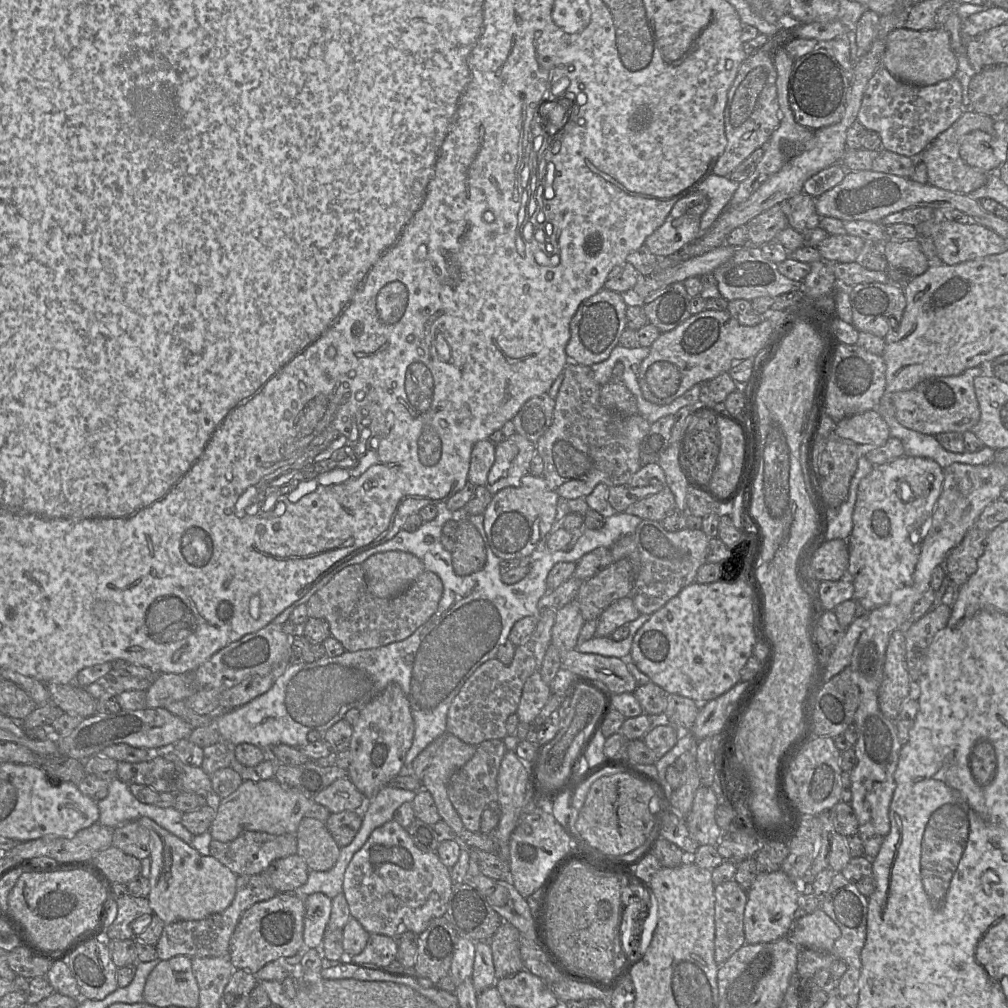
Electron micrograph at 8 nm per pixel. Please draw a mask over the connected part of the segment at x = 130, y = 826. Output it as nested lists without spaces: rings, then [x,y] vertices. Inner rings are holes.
[[[137,821],[122,824],[114,829],[112,846],[143,860],[150,857],[151,837]]]

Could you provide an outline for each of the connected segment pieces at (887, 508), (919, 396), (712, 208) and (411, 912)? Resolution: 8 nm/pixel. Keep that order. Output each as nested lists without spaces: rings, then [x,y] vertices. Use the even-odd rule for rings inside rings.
[[[903,455],[889,463],[874,465],[870,474],[861,480],[852,516],[853,529],[848,538],[849,564],[847,577],[850,578],[854,585],[854,600],[867,612],[887,604],[895,592],[912,584],[914,569],[921,553],[921,542],[925,536],[925,530],[930,522],[936,503],[941,494],[942,484],[944,481],[943,469],[944,468],[932,459]]]
[[[977,366],[966,369],[956,376],[930,377],[906,391],[890,394],[894,416],[898,422],[922,434],[937,435],[944,432],[965,433],[970,431],[980,419],[980,408],[974,389],[974,379],[978,376],[994,376],[992,370]]]
[[[715,174],[709,175],[698,188],[698,191],[709,199],[709,206],[701,217],[701,235],[711,228],[721,213],[727,208],[739,183],[731,181],[728,177]]]
[[[392,819],[373,830],[363,847],[354,854],[344,873],[343,893],[348,902],[351,916],[358,920],[368,933],[383,934],[393,938],[399,937],[405,931],[411,931],[419,935],[426,929],[432,919],[444,916],[446,913],[452,893],[451,869],[442,863],[436,852],[423,852],[418,849],[408,831]]]

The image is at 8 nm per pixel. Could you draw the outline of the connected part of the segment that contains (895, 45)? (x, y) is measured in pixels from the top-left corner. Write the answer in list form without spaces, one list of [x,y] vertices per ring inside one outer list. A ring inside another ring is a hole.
[[[903,27],[894,29],[887,36],[882,66],[901,82],[931,86],[954,77],[957,60],[950,47],[948,35],[942,27],[927,31],[914,31]]]

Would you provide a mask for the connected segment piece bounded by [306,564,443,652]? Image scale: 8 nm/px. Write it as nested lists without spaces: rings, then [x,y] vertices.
[[[361,564],[346,566],[323,585],[306,603],[308,617],[325,619],[330,633],[348,652],[378,648],[413,634],[437,610],[443,594],[439,576],[425,570],[401,594],[392,598],[374,596],[368,589]]]

